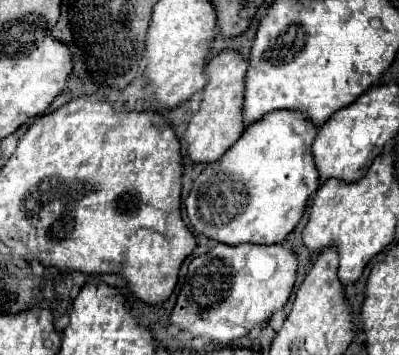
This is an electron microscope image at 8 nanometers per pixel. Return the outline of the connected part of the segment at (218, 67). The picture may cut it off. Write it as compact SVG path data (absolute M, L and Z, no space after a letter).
M224 48L218 56L214 56L210 62L208 62L208 66L206 66L206 74L210 76L208 78L208 84L206 84L206 88L204 88L204 98L202 98L202 102L200 102L200 110L192 116L192 120L190 120L190 124L188 124L188 130L186 130L186 144L188 144L188 156L194 160L194 162L204 162L204 164L210 164L210 162L216 162L240 136L242 136L242 132L244 132L244 118L242 118L242 106L244 106L244 80L246 80L246 70L248 70L248 60L238 52L238 50L234 50L234 48Z

